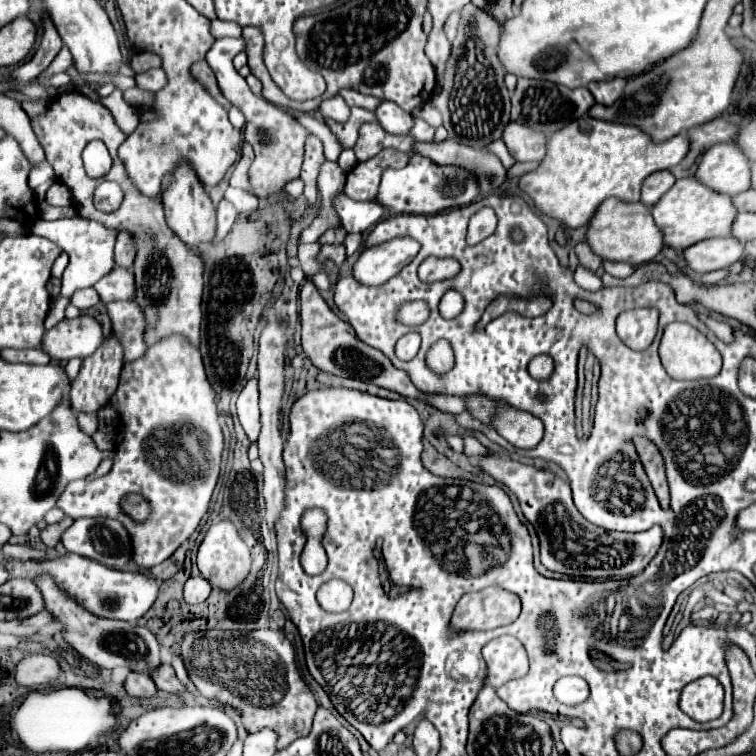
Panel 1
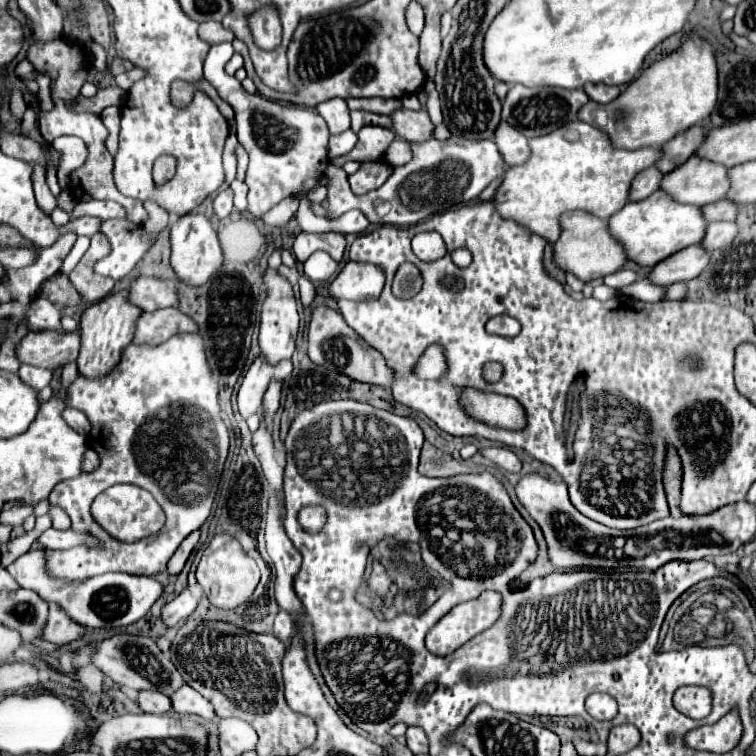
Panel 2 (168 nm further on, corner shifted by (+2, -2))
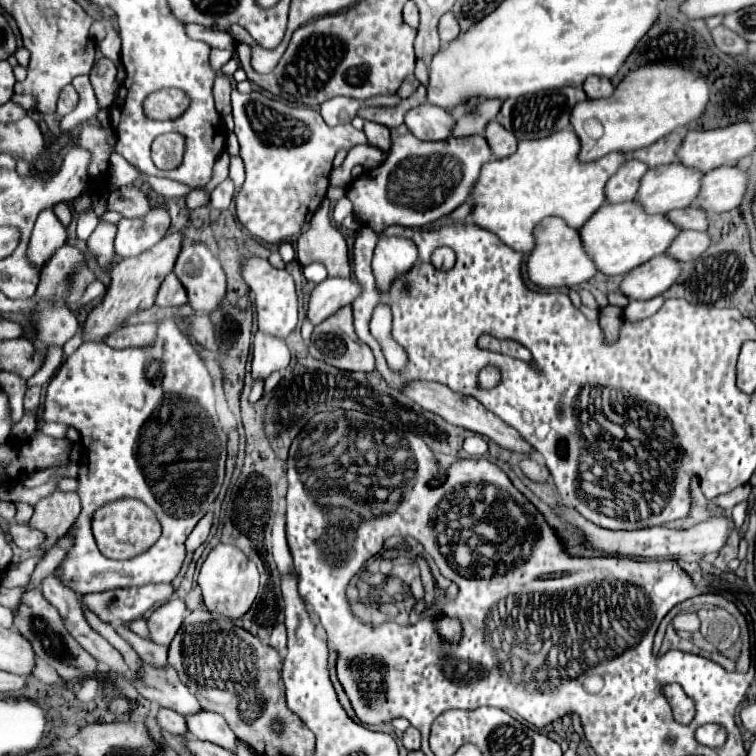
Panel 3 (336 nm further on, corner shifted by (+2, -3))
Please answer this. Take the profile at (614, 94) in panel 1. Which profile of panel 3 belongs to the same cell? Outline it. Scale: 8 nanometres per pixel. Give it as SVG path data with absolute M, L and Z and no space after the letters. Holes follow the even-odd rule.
M589 76L589 80L585 80L583 90L587 92L589 98L607 98L613 94L613 84L609 82L609 78L603 76Z

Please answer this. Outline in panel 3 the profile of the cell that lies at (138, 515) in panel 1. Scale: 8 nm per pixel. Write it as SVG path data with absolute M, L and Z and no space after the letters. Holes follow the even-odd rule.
M119 500L95 512L93 534L97 540L97 548L103 552L103 556L113 560L129 560L137 554L143 554L157 542L157 538L161 536L161 524L153 510L139 500Z

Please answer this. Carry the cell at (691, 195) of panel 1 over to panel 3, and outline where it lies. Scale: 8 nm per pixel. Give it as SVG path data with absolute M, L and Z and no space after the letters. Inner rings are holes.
M625 202L625 204L603 204L579 230L579 238L583 242L585 254L593 260L595 268L605 276L625 274L647 260L659 256L669 248L669 242L677 236L677 226L669 224L663 214L649 216L647 212L641 212L637 204Z

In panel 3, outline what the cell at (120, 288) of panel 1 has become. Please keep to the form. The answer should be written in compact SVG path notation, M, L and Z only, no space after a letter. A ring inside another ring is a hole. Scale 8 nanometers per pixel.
M173 272L161 284L155 304L159 304L159 306L183 306L183 304L187 304L187 292L185 292L181 280Z

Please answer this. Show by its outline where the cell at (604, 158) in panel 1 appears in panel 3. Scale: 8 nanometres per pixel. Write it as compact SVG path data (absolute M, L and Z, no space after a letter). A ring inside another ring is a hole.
M561 130L547 138L519 142L517 152L513 156L485 162L481 168L479 180L471 188L471 196L469 196L471 222L479 228L493 232L505 246L525 256L533 250L533 224L537 224L539 220L547 216L557 216L557 218L563 218L571 228L581 228L581 224L585 224L585 220L589 220L589 216L605 202L605 192L603 192L605 180L609 180L609 176L617 172L617 168L625 162L627 156L619 152L611 152L593 162L579 162L577 158L579 146L581 144L573 130Z

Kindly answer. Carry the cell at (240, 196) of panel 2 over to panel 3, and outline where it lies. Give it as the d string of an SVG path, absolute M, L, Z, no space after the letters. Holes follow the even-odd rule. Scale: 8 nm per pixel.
M231 156L231 164L229 164L229 176L235 182L235 190L241 188L241 182L245 180L245 172L243 172L243 160L239 156Z

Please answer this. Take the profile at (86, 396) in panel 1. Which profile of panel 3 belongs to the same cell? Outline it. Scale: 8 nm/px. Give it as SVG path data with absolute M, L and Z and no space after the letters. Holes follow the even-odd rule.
M169 232L147 252L133 256L133 258L123 258L123 260L111 264L111 268L109 268L111 284L107 288L103 302L89 314L89 318L85 322L85 328L83 328L85 340L103 340L103 336L117 330L131 312L141 310L141 308L151 308L155 304L155 296L159 292L161 282L165 280L165 276L169 272L173 272L173 266L181 252L181 242L183 242L181 232Z

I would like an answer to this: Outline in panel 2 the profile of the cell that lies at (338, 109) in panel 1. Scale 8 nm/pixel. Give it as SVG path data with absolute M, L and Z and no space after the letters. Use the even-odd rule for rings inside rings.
M329 99L321 105L317 105L317 113L325 119L331 135L337 135L337 133L349 129L349 109L343 99Z

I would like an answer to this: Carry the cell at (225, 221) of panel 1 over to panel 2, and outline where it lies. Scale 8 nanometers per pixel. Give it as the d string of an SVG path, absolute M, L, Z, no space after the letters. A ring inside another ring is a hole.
M225 189L225 191L219 191L215 201L213 201L213 209L215 209L215 215L219 219L225 219L231 215L233 211L233 193L231 189Z

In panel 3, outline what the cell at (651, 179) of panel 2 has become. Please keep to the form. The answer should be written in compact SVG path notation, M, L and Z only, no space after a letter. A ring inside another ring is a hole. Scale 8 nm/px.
M633 156L625 160L625 164L607 180L605 184L605 202L629 202L637 192L639 178L647 172L647 164L641 164Z

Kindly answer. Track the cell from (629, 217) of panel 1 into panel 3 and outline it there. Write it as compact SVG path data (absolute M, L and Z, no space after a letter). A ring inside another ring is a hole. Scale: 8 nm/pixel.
M545 218L541 220L535 230L535 246L533 252L527 258L527 276L529 280L539 288L571 288L577 284L587 282L597 274L593 268L589 256L585 256L585 250L581 248L579 232L575 228L569 228L561 218Z

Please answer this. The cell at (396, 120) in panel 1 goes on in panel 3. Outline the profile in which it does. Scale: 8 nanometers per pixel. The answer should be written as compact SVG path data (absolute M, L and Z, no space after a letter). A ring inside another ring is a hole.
M423 104L407 112L405 124L421 140L445 140L451 136L455 120L451 112L433 104Z

